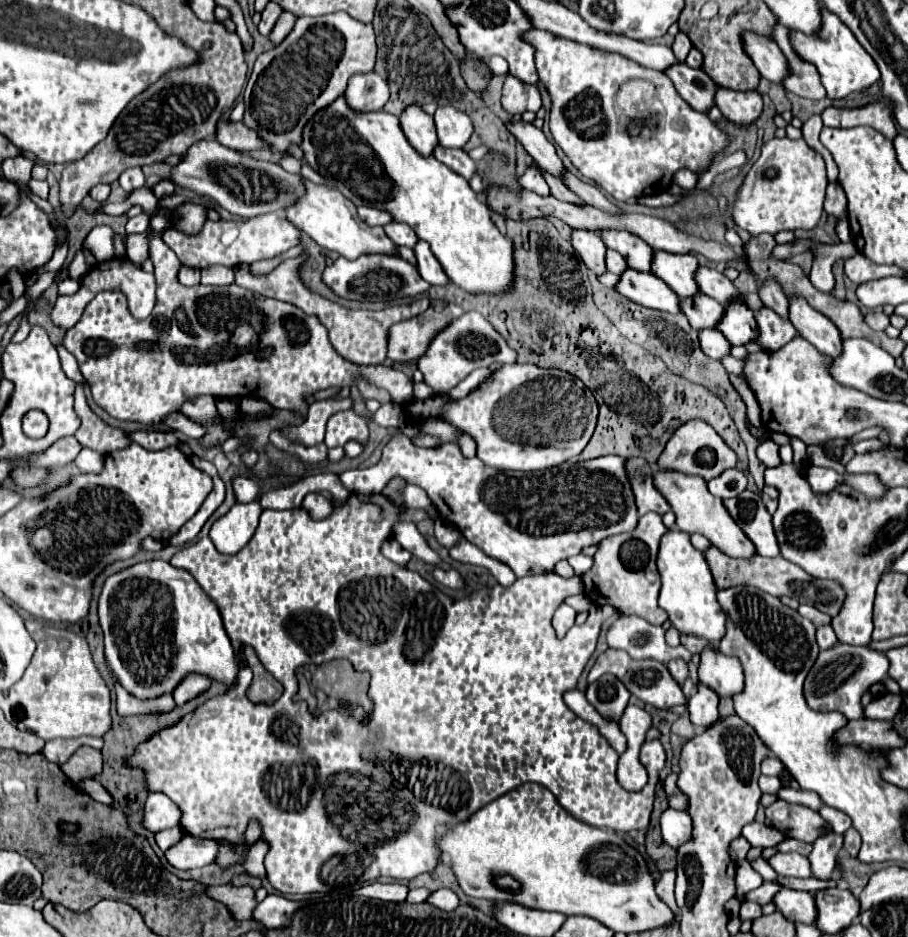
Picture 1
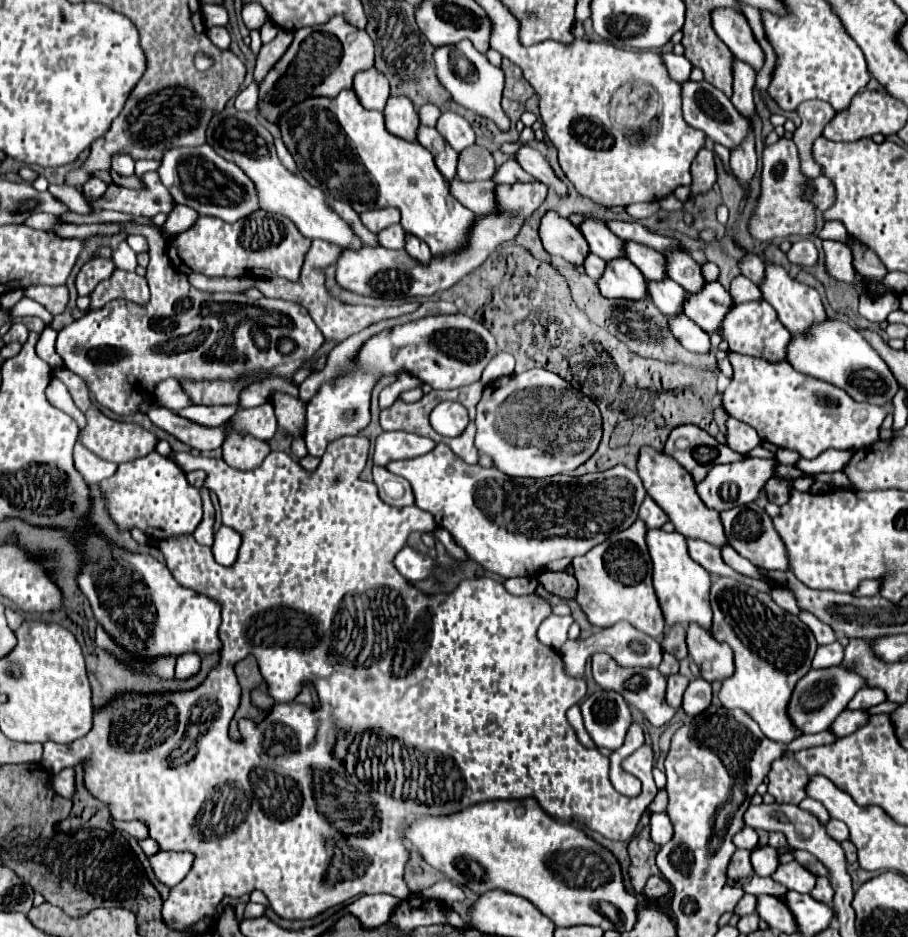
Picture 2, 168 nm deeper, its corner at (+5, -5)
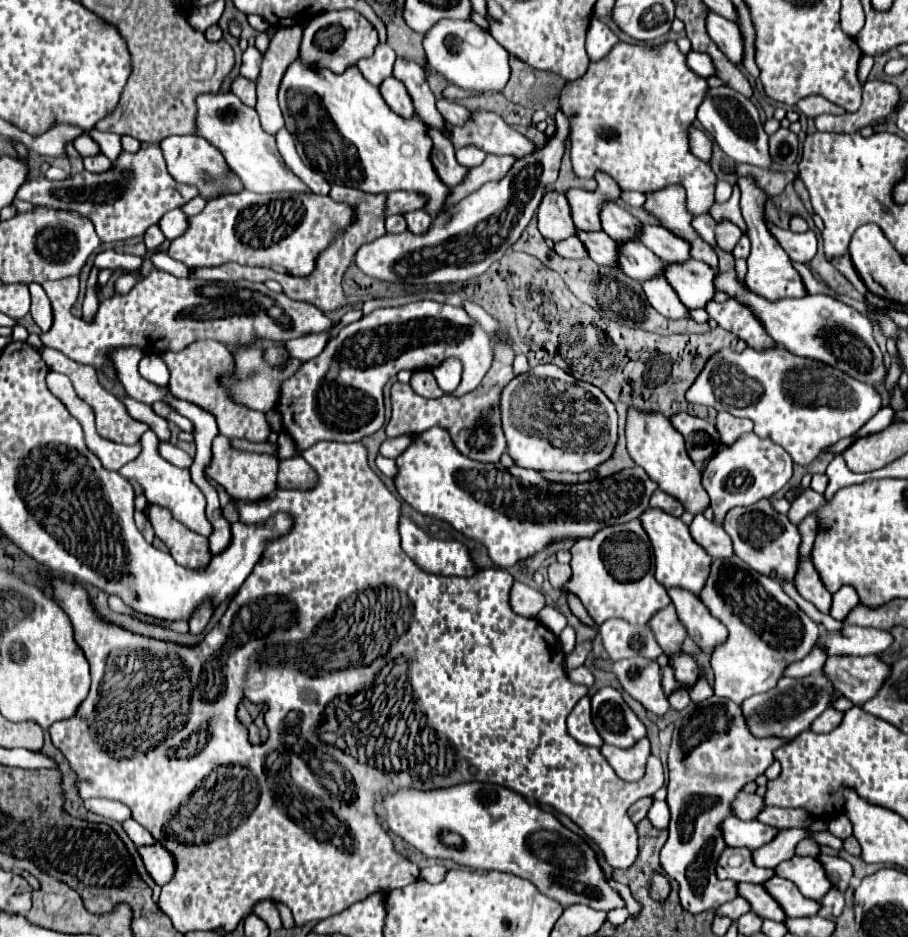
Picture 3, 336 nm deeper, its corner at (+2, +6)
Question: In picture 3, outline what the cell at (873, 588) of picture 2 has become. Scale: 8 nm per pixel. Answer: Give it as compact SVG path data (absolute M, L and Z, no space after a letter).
M843 585L843 587L833 595L831 617L835 617L837 621L841 621L841 617L845 617L845 613L849 613L849 609L853 609L853 605L857 605L857 601L859 601L859 595L857 595L855 587Z

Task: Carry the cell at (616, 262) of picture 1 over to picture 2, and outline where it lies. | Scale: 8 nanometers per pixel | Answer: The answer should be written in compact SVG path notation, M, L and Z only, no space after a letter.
M588 254L586 260L584 260L584 270L586 270L586 274L588 274L590 278L594 278L594 280L598 280L598 278L602 276L604 266L606 266L606 262L604 262L600 256L594 256L594 254Z

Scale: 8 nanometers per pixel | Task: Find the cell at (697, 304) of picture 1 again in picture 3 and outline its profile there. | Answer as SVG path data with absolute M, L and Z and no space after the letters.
M641 241L623 243L621 249L621 271L625 271L631 279L645 283L653 277L663 277L665 263L645 245L641 245Z

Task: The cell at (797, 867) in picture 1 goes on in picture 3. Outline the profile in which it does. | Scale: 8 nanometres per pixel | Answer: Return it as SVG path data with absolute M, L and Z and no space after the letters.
M791 857L789 861L783 861L777 865L775 873L783 879L789 879L797 885L797 889L815 901L821 901L821 897L829 891L831 883L825 877L825 871L821 863L815 857Z

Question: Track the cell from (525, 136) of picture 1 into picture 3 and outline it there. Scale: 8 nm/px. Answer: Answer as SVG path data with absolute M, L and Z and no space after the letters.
M439 21L425 35L425 53L449 83L473 93L499 93L509 81L509 53L473 21Z

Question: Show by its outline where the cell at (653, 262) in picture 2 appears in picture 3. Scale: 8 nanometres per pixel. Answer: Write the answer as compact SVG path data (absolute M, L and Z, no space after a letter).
M609 203L603 207L601 225L603 225L603 231L619 243L639 239L639 233L641 233L639 219L635 219L627 209L619 207L617 203Z

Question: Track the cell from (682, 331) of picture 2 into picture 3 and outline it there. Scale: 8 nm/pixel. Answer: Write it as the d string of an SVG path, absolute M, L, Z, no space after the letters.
M657 277L653 281L647 281L643 285L643 291L649 299L649 303L667 319L691 319L689 309L681 305L681 299L673 291L673 287L665 281L665 277Z

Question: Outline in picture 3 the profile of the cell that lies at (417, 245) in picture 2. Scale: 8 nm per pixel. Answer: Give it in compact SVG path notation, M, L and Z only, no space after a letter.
M409 211L405 213L405 219L407 219L407 229L415 235L427 233L429 227L433 225L433 219L425 211Z

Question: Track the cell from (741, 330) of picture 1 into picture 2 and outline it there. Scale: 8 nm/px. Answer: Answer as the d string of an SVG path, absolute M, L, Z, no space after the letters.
M706 282L702 286L702 292L688 294L686 304L682 306L682 312L694 320L704 332L718 332L722 326L722 320L726 312L732 306L730 294L724 290L724 286L716 282Z

